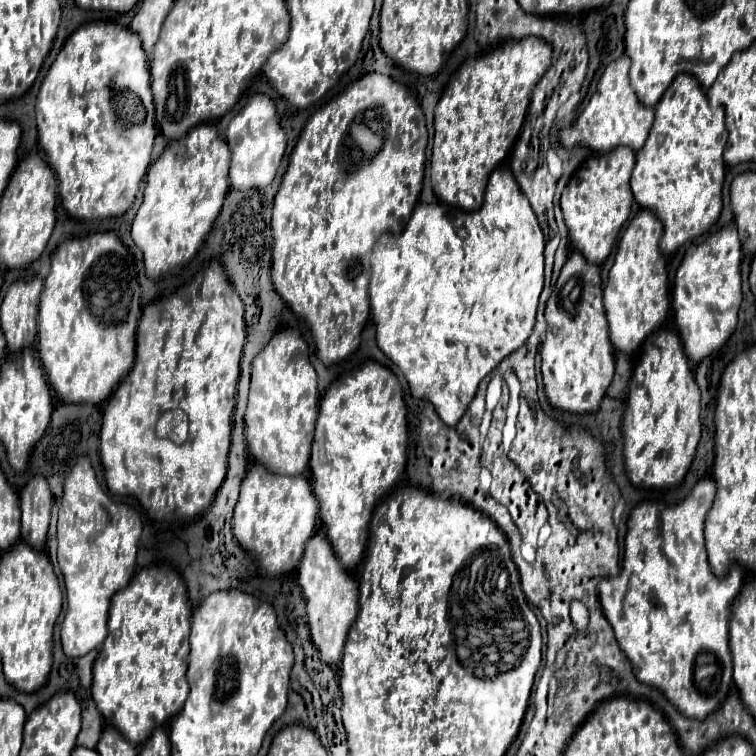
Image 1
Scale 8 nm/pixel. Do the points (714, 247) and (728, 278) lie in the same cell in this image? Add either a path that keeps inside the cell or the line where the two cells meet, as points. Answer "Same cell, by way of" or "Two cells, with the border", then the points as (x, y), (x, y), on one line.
Same cell, by way of (723, 250), (723, 261)

